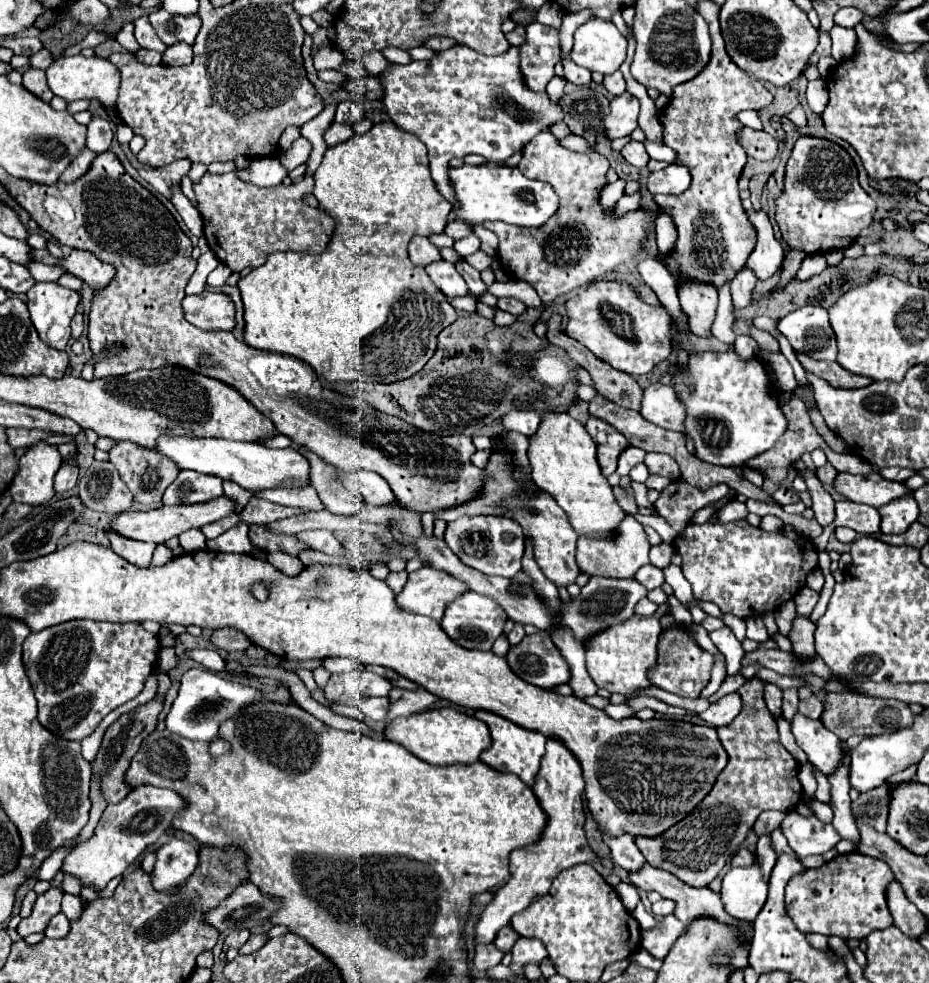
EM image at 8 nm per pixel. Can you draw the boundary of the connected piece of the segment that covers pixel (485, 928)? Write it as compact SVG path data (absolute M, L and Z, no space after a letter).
M549 736L545 754L541 758L541 768L535 774L533 792L539 798L543 810L547 812L547 830L543 832L543 838L535 846L519 848L511 852L511 878L505 886L493 892L493 900L483 908L479 914L479 920L475 924L475 938L473 944L491 944L497 938L497 932L505 928L511 918L523 910L527 910L537 898L543 898L547 890L551 888L551 882L555 874L559 874L565 868L571 868L581 862L599 861L600 857L591 852L585 840L585 812L583 812L583 796L585 782L583 782L583 770L579 760L573 756L573 752L557 738Z

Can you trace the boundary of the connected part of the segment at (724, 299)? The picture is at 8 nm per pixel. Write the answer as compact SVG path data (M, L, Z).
M725 282L719 288L719 308L717 308L717 318L711 324L711 334L717 340L730 344L735 341L736 334L731 328L731 296L729 296L729 282Z

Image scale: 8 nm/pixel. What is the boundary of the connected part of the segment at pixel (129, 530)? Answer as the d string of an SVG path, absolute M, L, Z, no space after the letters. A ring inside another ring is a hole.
M225 494L221 498L215 498L211 502L201 502L201 504L179 504L179 506L161 506L149 512L123 512L119 514L111 528L119 530L119 534L127 536L127 538L135 538L135 540L143 540L143 542L155 542L155 544L163 544L165 540L183 534L185 530L191 528L203 528L211 522L217 522L229 514L237 514L237 502L233 498L227 498Z

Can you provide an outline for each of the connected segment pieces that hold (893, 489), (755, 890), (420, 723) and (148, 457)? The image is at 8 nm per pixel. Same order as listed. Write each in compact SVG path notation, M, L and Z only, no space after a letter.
M841 472L833 480L833 488L847 500L869 504L873 508L881 508L883 504L907 494L907 488L901 482L889 482L879 474L853 476L853 474Z
M759 866L731 868L723 878L721 900L727 914L753 922L767 900L767 884L761 878Z
M433 708L411 716L393 718L385 726L385 738L405 746L411 754L429 764L471 764L479 760L479 754L491 744L487 724L453 708Z
M117 442L111 450L109 450L109 460L113 462L113 466L119 470L121 480L129 486L129 490L133 492L133 498L141 504L155 504L161 502L163 490L167 490L167 486L177 478L179 468L175 466L175 462L171 462L169 458L163 458L163 454L159 454L157 450L147 450L135 442Z

